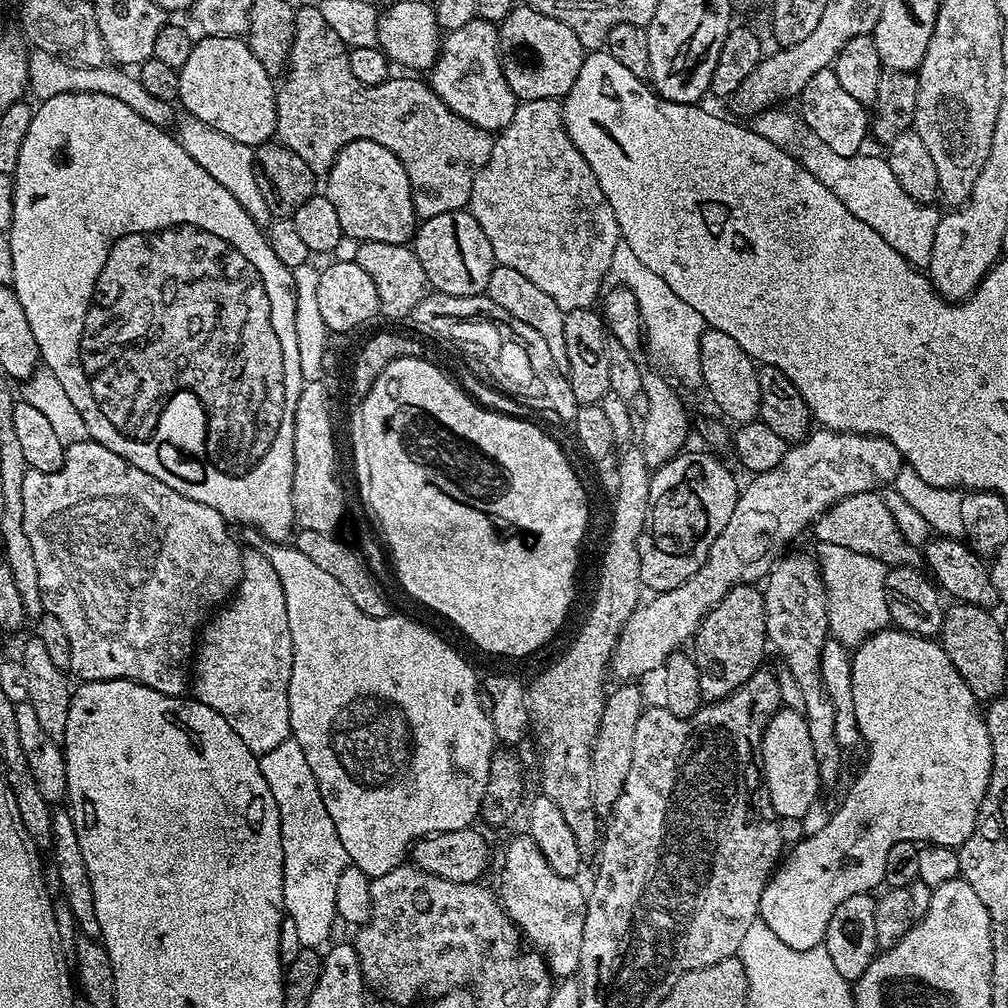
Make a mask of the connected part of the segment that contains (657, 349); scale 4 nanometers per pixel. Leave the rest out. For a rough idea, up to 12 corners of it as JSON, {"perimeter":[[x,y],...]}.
{"perimeter":[[614,246],[610,274],[636,298],[653,358],[699,387],[704,319]]}

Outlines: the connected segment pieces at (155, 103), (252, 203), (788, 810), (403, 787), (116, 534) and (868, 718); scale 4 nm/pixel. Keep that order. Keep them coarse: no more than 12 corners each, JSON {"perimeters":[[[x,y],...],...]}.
{"perimeters":[[[45,52],[28,62],[37,101],[67,92],[110,94],[167,129],[172,104],[120,66],[83,68]],[[184,114],[182,150],[238,198],[252,220],[273,217],[258,190],[253,145]],[[803,712],[769,718],[760,763],[777,817],[802,819],[822,788]],[[268,542],[291,739],[369,878],[479,817],[476,672]],[[89,438],[28,471],[84,682],[167,696],[242,578],[222,514]],[[935,639],[852,652],[868,761],[791,845],[759,919],[823,945],[895,844],[959,849],[992,773],[981,705]]]}

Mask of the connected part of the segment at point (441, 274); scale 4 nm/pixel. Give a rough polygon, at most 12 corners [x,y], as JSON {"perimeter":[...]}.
{"perimeter":[[445,210],[416,229],[429,285],[487,293],[496,259],[471,211]]}

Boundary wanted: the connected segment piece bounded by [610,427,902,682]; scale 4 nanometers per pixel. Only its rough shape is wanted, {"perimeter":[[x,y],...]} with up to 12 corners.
{"perimeter":[[809,431],[740,488],[704,565],[633,610],[611,675],[659,673],[731,588],[901,472],[885,436]]}

